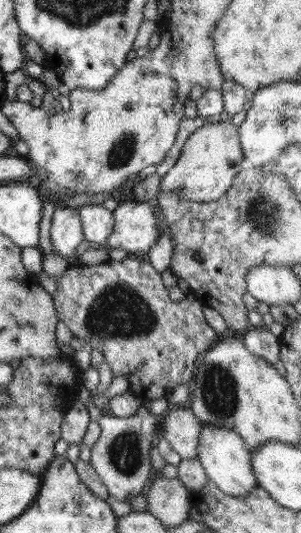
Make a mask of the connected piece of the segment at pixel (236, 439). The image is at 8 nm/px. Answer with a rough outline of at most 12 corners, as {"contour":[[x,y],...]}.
{"contour":[[202,422],[198,460],[226,495],[258,480],[242,436]]}

